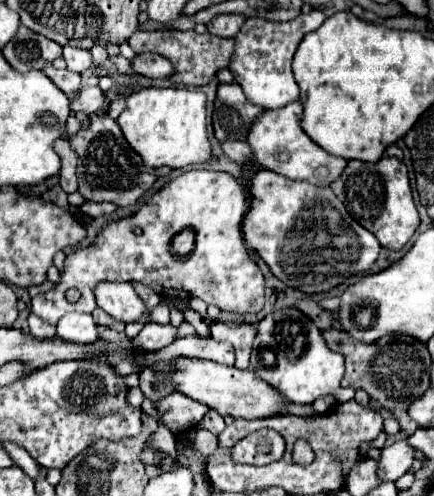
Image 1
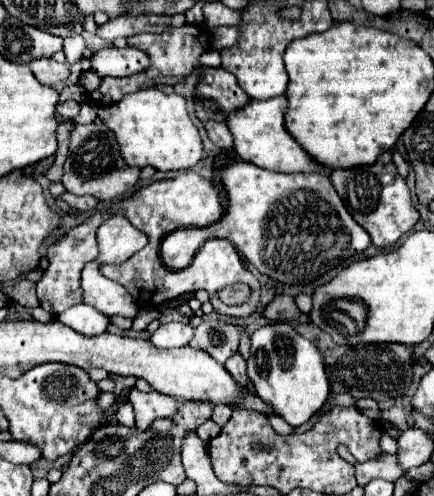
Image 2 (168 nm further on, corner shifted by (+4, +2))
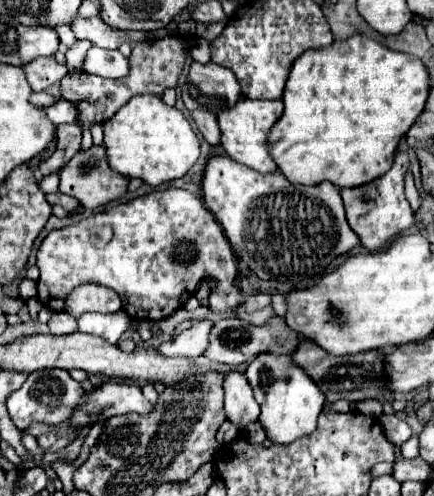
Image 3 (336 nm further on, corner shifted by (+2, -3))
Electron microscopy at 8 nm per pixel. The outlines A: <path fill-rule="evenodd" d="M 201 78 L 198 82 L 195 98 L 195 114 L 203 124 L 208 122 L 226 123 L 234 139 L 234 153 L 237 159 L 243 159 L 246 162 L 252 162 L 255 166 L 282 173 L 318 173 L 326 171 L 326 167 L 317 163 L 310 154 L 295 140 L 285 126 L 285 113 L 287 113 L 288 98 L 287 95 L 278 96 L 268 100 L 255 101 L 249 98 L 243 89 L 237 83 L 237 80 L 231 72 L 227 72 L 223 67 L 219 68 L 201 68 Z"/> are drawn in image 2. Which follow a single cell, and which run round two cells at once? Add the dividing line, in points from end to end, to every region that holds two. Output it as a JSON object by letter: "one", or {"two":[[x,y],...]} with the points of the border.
{"A":{"two":[[250,99],[245,105],[235,109],[228,116],[226,123]]}}

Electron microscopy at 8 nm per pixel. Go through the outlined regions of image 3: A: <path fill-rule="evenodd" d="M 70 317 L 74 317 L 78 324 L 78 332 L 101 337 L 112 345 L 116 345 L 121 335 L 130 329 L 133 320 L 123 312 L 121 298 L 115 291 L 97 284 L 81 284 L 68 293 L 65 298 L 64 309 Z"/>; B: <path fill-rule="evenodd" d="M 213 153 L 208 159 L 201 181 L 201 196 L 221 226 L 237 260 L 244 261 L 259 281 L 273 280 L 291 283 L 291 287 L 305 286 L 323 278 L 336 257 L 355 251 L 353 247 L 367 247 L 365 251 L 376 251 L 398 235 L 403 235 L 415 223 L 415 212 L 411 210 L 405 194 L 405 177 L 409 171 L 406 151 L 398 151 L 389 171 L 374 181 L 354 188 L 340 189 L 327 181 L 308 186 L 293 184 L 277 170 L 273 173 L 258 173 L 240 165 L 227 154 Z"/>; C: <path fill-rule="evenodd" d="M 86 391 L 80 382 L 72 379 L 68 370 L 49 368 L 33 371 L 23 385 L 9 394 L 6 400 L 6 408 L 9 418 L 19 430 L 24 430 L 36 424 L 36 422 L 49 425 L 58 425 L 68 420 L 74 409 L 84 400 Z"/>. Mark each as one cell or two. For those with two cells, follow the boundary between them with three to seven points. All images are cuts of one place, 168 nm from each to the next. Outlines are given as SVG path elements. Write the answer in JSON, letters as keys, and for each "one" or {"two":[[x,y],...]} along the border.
{"A":{"two":[[121,310],[108,313],[84,312],[76,319]]},"B":{"two":[[340,189],[339,194],[345,218],[348,226],[358,239],[359,246]]},"C":"one"}

